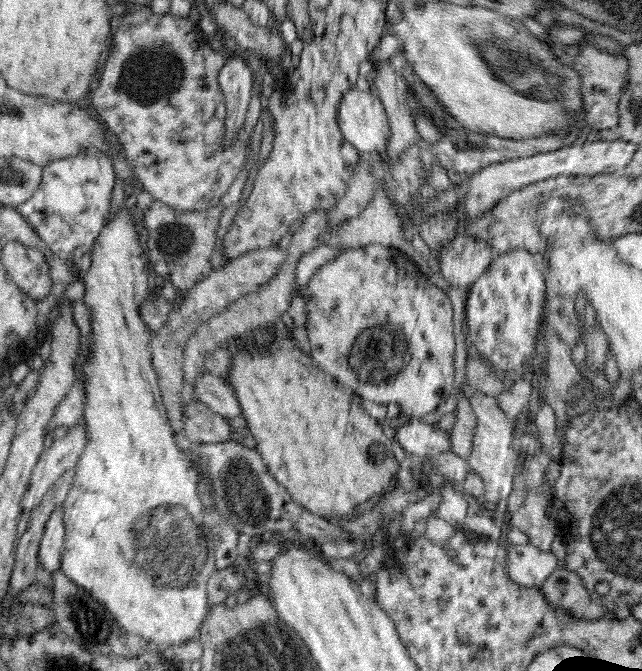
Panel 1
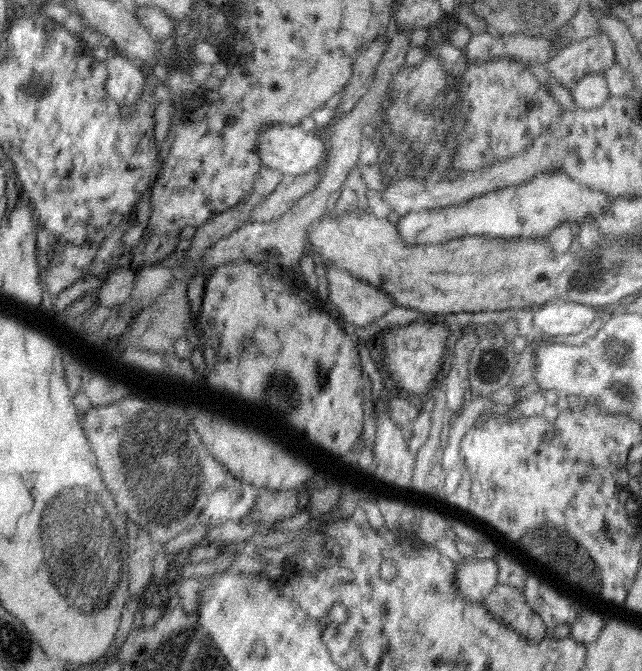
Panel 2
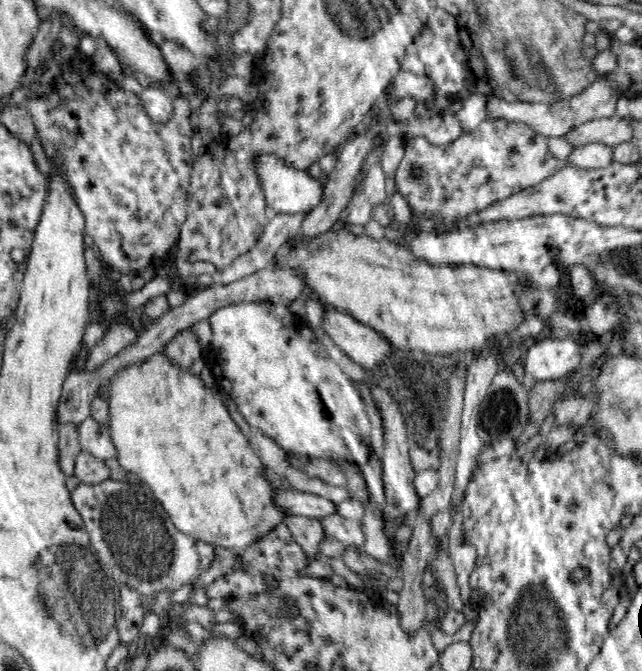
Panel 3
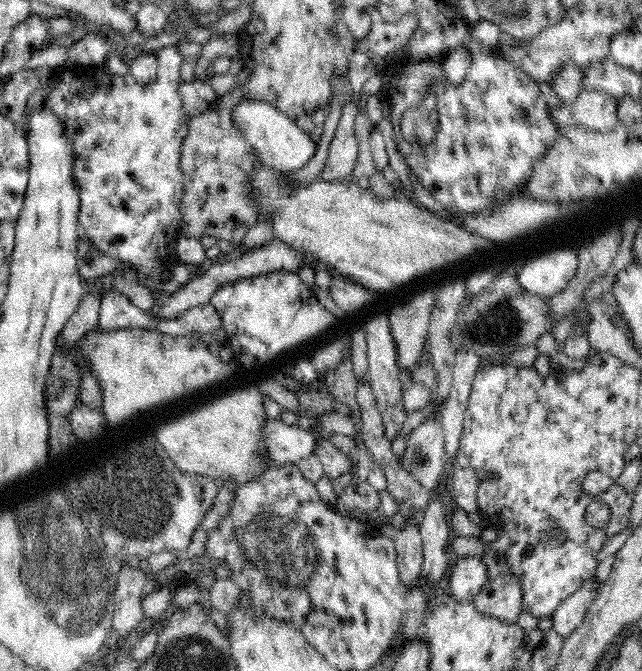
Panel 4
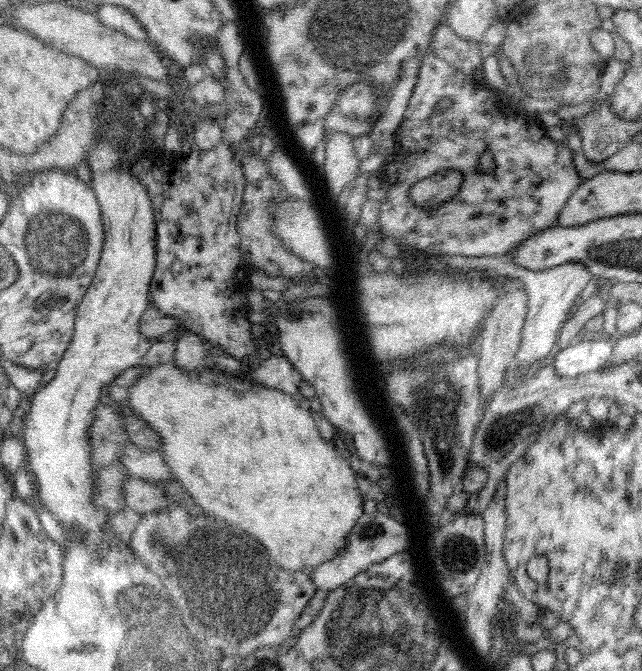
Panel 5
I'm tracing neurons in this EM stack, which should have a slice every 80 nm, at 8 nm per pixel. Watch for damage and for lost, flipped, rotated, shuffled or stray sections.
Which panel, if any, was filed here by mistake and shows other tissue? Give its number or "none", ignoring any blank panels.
none

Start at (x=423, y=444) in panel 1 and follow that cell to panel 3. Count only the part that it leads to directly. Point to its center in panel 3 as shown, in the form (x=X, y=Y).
(x=285, y=500)

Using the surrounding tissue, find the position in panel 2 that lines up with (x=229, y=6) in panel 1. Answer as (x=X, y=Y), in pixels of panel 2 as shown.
(x=121, y=14)

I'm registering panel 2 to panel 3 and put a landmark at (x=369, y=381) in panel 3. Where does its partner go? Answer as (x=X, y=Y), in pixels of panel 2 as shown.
(x=358, y=337)

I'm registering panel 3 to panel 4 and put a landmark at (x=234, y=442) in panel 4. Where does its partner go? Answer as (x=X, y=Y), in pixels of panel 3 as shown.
(x=227, y=499)

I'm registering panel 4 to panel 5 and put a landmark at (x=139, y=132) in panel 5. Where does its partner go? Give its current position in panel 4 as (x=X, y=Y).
(x=71, y=63)

